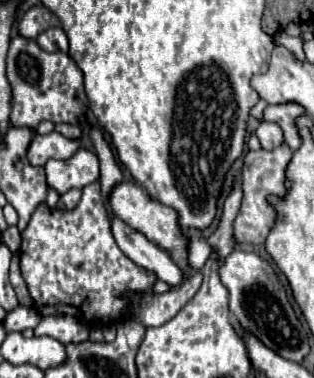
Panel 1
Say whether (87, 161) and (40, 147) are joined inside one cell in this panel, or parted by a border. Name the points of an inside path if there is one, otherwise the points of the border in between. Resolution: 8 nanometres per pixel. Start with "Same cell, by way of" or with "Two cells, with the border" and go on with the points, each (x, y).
Two cells, with the border (44, 166), (50, 159), (68, 160), (82, 147)

